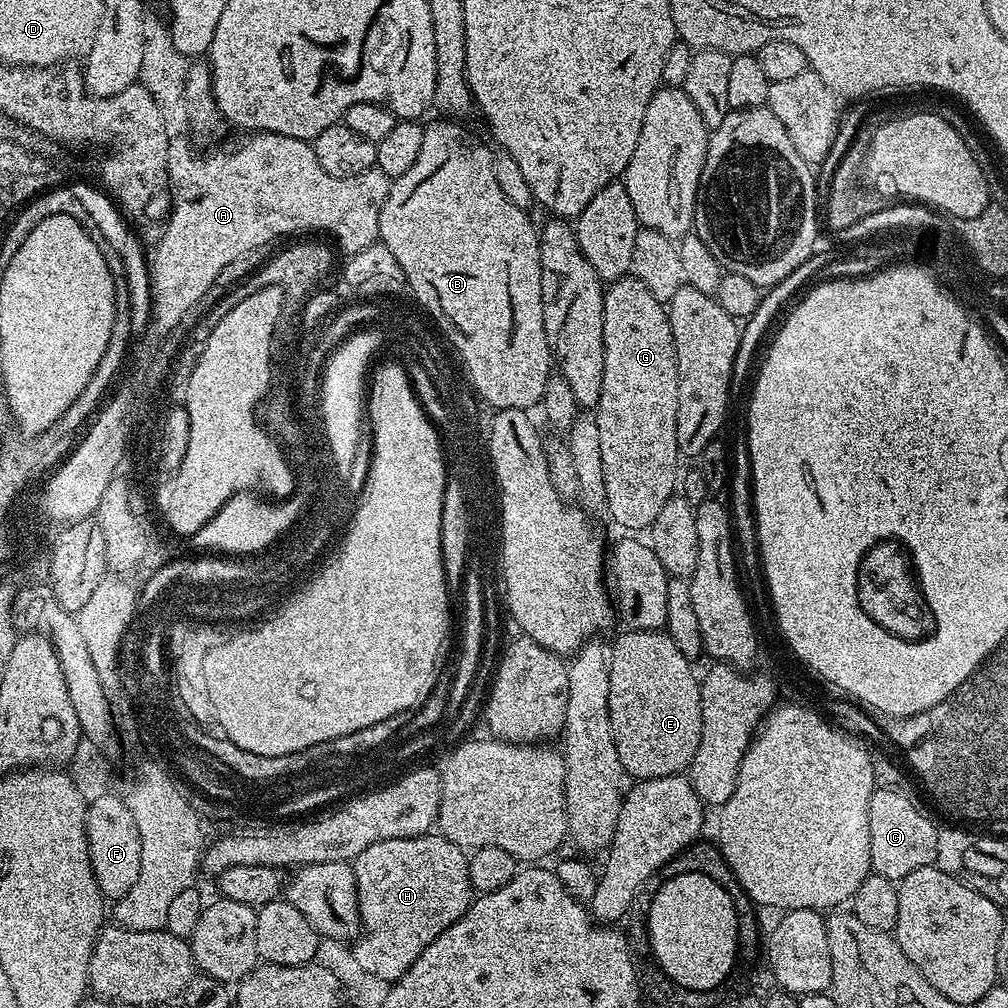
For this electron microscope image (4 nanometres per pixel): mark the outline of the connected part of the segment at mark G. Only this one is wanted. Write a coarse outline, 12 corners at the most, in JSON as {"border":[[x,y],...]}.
{"border":[[604,294],[594,409],[607,515],[651,529],[678,488],[665,305]]}

